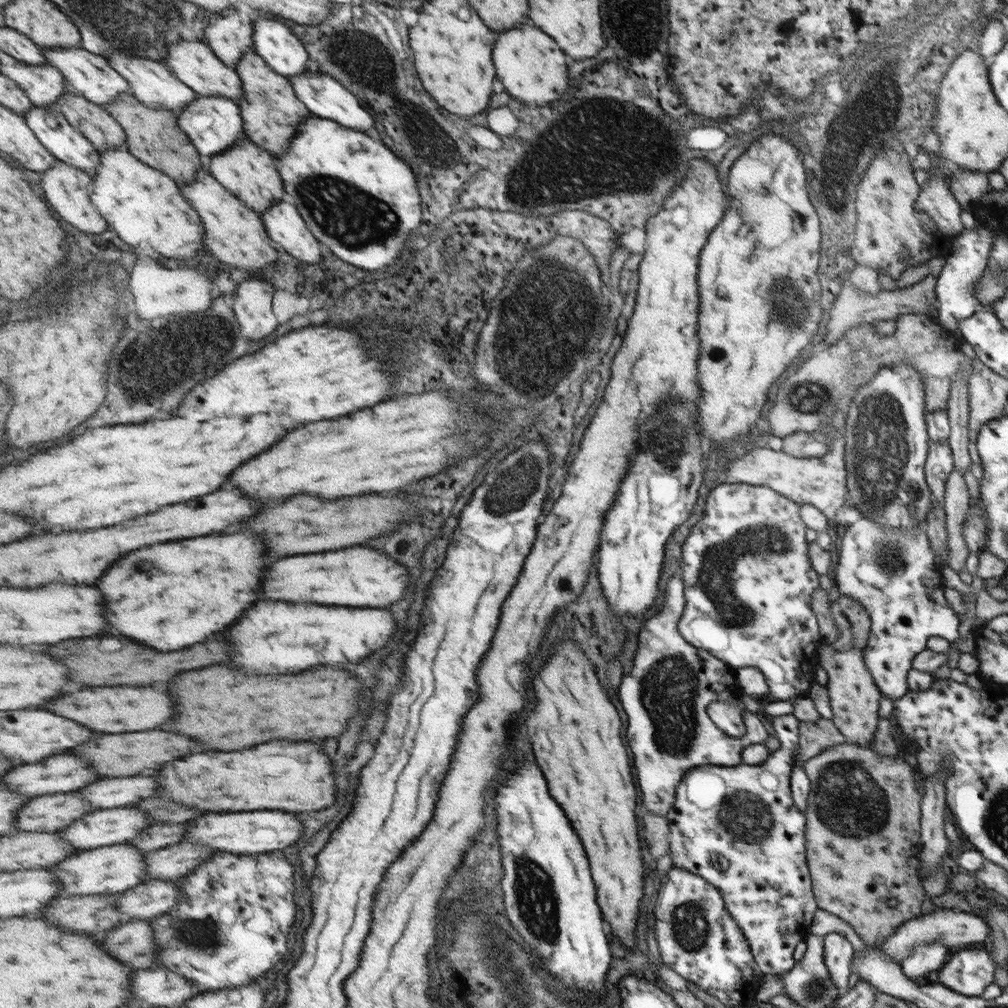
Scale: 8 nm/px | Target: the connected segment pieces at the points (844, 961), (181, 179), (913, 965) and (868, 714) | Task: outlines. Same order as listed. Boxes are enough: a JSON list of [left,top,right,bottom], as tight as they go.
[[824,932,852,988],[108,95,208,188],[900,941,949,982],[817,646,879,747]]

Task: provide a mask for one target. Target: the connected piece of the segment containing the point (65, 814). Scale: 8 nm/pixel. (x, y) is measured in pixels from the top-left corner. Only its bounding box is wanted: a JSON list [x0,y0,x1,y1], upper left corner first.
[16,792,89,833]

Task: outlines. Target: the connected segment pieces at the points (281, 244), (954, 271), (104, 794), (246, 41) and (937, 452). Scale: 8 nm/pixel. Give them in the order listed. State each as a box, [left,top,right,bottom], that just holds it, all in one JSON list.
[[261,200,323,264],[934,225,993,334],[77,776,157,810],[205,10,254,68],[925,441,952,502]]

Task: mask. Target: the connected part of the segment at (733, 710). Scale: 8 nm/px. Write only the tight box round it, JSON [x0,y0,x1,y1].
[707,699,745,736]

